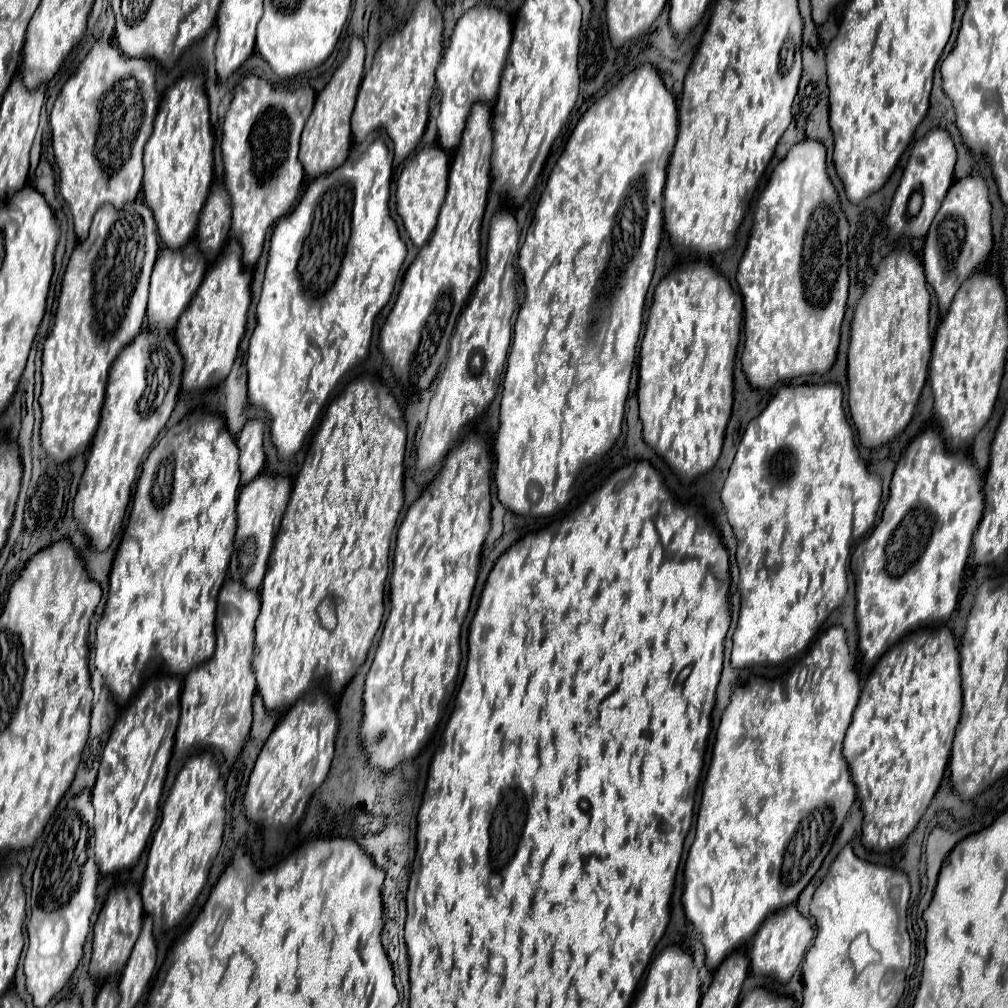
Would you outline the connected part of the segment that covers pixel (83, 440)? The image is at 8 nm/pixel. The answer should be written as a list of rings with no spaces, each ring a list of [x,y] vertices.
[[[135,205],[135,213],[139,213],[139,217],[95,217],[89,237],[75,247],[63,275],[55,325],[43,347],[43,391],[39,397],[43,409],[41,447],[55,463],[65,463],[89,449],[101,419],[109,367],[143,327],[149,277],[159,253],[159,237],[151,209],[147,205]]]

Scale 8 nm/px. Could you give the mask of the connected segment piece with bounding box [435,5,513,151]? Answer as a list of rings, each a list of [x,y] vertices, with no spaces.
[[[477,5],[469,9],[455,25],[455,31],[451,35],[449,47],[443,53],[443,59],[437,67],[435,79],[437,87],[441,91],[441,111],[437,117],[437,131],[439,131],[439,147],[445,151],[453,151],[461,143],[465,119],[471,111],[471,105],[477,101],[483,101],[487,105],[495,103],[501,73],[509,55],[511,45],[511,19],[507,13],[495,9]]]

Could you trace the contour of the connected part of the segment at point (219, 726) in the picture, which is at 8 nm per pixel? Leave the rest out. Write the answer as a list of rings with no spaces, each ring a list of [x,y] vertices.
[[[227,581],[219,593],[219,607],[217,607],[217,621],[215,621],[215,631],[217,631],[217,649],[213,653],[213,657],[205,663],[195,667],[187,679],[185,679],[185,687],[181,693],[181,719],[179,719],[179,727],[175,733],[175,747],[173,747],[173,759],[185,759],[185,753],[193,747],[193,745],[213,745],[217,747],[223,757],[227,761],[235,761],[245,745],[245,741],[249,739],[249,731],[251,731],[251,701],[255,695],[255,671],[251,667],[253,661],[253,641],[255,641],[255,621],[259,615],[259,593],[257,591],[249,591],[243,589],[243,585],[239,581]]]

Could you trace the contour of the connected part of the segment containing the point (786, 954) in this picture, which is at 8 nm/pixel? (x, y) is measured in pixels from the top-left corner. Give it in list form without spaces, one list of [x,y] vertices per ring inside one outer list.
[[[789,905],[787,909],[771,913],[761,929],[757,931],[753,939],[753,949],[751,949],[751,971],[755,975],[773,975],[779,983],[787,983],[793,973],[797,971],[799,963],[803,961],[803,955],[807,951],[807,945],[813,937],[813,929],[809,921],[797,911],[795,905]]]

